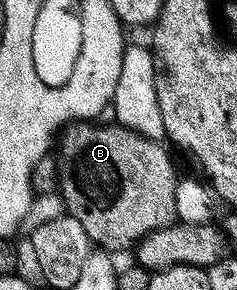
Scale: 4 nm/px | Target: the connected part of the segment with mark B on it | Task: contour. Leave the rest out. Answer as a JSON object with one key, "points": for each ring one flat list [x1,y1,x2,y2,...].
{"points":[[81,121,63,128,58,147,59,143,58,195,63,199,67,214,75,217,78,225,82,225,82,229,88,234,89,240,95,246,96,243,100,246,97,248,107,249,109,252,120,251,128,246,131,248,150,233,167,227,177,218,175,191,178,174,176,175,175,169,172,168,172,159,168,156,169,148,163,142,148,139,119,125]]}

